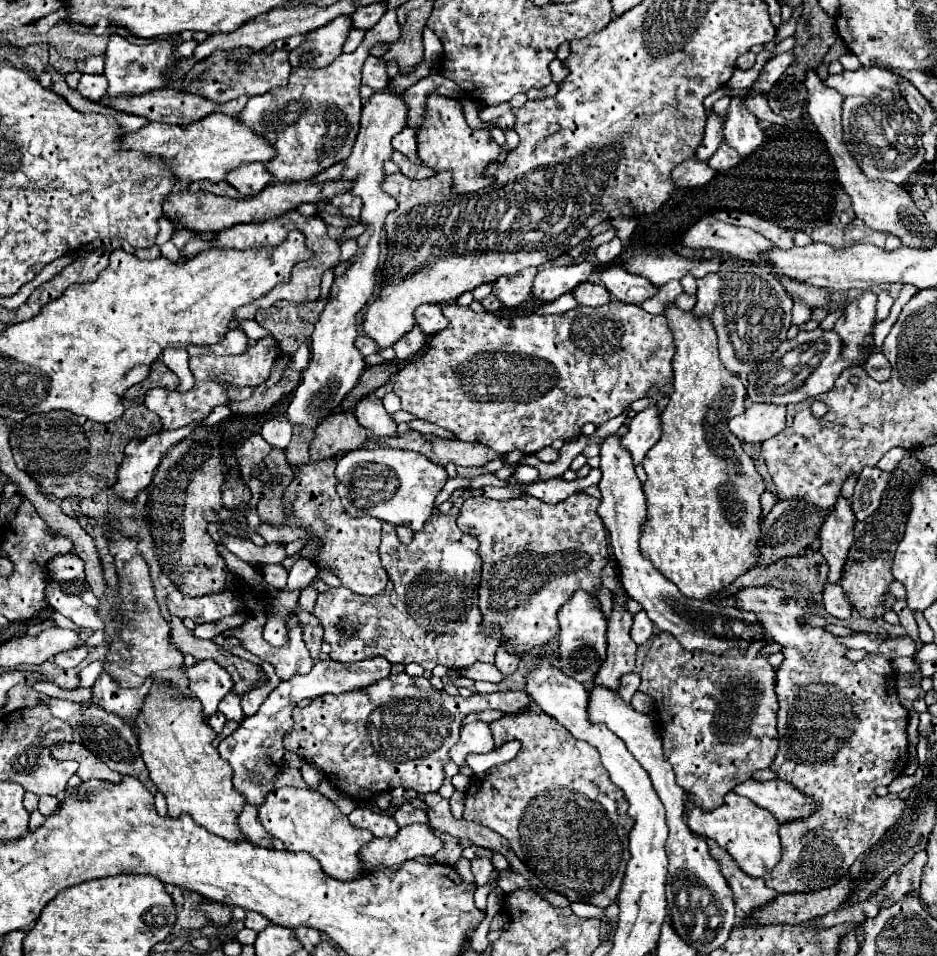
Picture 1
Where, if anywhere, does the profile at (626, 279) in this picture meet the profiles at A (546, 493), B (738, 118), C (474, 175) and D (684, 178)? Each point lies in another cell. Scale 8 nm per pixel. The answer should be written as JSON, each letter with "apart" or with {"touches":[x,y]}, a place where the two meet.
{"A":"apart","B":"apart","C":"apart","D":"apart"}

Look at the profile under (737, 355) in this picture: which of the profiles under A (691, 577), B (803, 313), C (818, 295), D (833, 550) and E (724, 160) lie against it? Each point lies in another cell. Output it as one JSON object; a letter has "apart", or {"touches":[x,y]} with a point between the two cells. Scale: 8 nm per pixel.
{"A":{"touches":[717,345]},"B":{"touches":[791,309]},"C":{"touches":[779,281]},"D":"apart","E":"apart"}

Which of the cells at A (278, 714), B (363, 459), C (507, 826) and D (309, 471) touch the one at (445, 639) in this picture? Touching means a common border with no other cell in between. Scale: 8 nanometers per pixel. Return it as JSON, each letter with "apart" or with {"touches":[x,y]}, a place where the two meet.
{"A":{"touches":[362,659]},"B":{"touches":[426,522]},"C":"apart","D":{"touches":[360,593]}}

